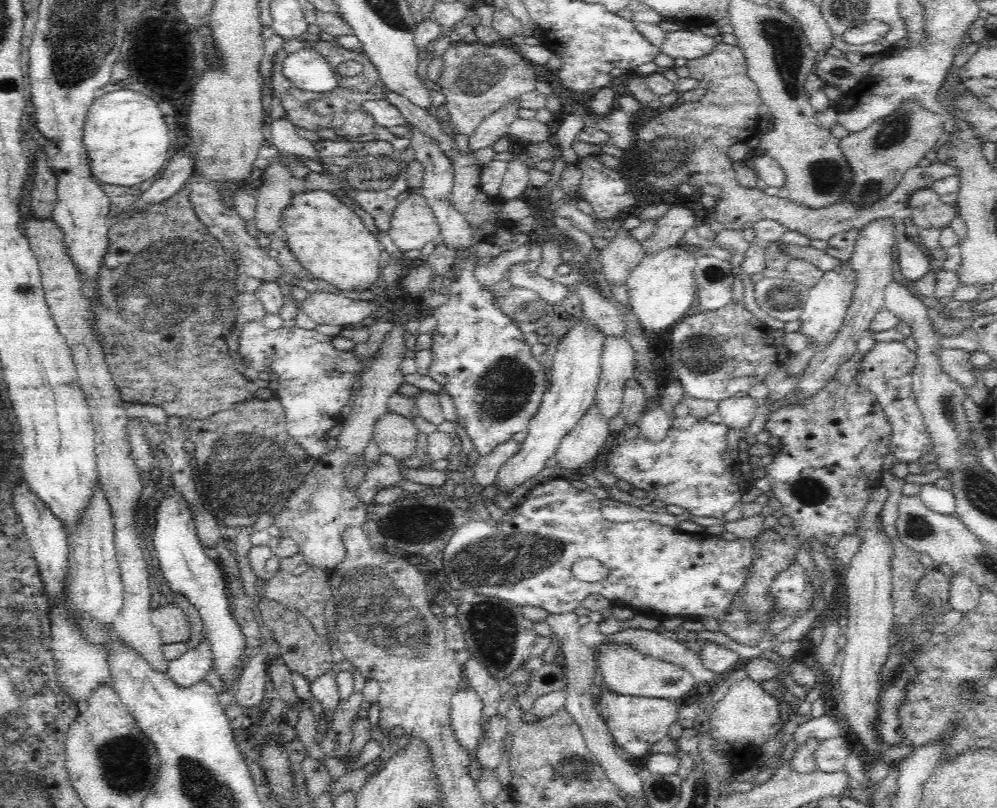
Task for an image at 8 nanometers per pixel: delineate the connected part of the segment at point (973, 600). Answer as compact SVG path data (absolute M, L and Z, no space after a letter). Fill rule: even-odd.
M954 572L949 578L950 591L948 596L949 605L952 610L970 612L978 605L981 598L980 585L978 585L968 574Z

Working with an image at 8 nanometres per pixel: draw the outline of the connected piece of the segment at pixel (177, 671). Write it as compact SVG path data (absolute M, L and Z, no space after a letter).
M204 638L196 650L187 650L176 660L169 661L168 675L181 688L192 688L199 682L206 681L212 670L213 658Z

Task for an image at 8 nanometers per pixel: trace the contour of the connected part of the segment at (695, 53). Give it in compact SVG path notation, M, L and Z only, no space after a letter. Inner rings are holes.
M687 29L665 32L664 40L659 46L661 52L670 58L694 60L706 56L715 47L714 39Z

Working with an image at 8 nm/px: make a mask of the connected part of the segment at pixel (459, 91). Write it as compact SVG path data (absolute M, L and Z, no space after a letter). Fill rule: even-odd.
M452 43L443 55L442 93L446 96L446 110L457 134L472 138L482 122L500 110L504 104L522 94L537 91L537 74L520 51L509 44Z

